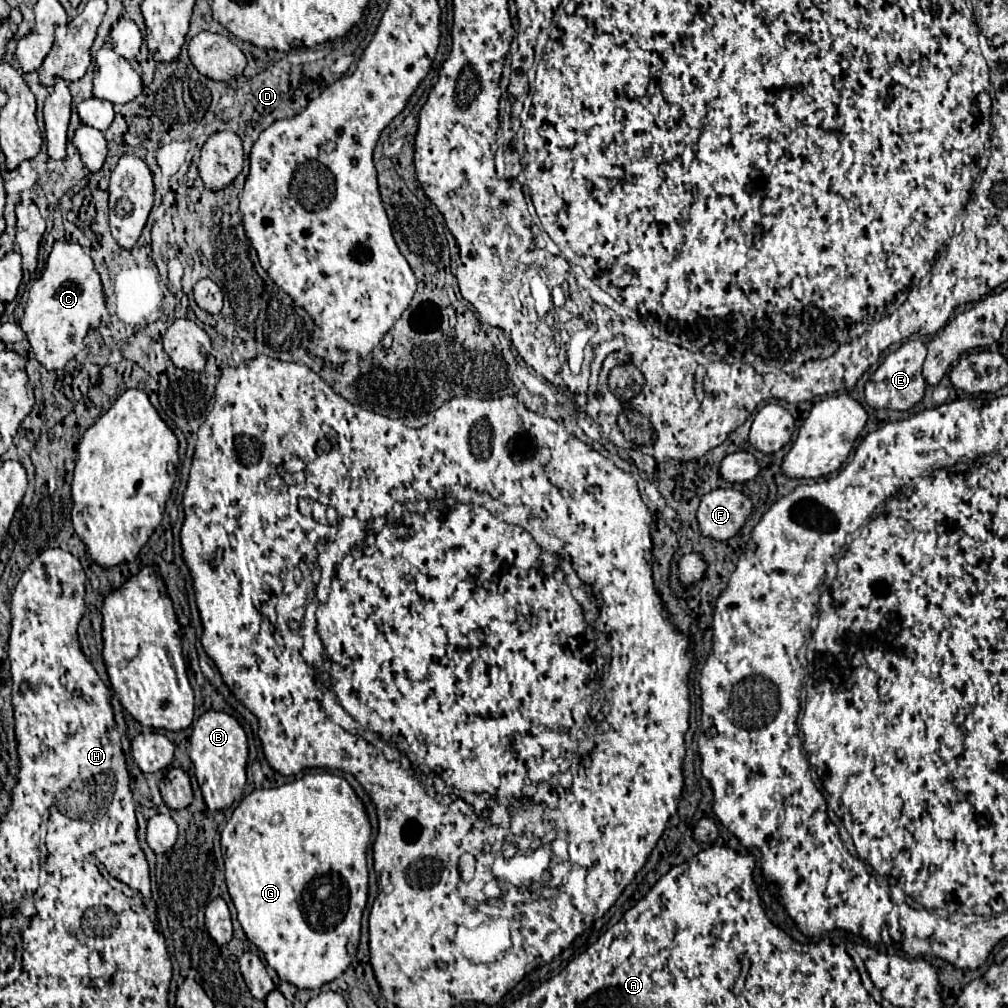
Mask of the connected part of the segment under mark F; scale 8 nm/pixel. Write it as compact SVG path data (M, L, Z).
M715 489L701 497L697 509L699 531L705 537L727 541L739 533L751 513L751 499L735 489Z

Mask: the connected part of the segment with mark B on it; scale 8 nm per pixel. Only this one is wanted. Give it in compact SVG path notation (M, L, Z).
M207 711L193 723L193 733L189 739L191 761L195 765L195 775L201 785L205 803L211 811L227 809L243 795L245 787L245 767L247 767L247 733L233 715L221 711Z

